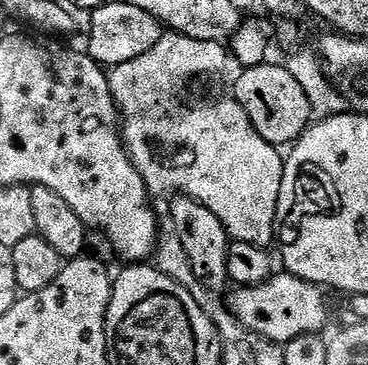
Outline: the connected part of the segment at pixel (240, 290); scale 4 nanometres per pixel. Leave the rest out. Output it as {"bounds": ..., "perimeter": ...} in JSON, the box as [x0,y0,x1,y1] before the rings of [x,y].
{"bounds":[228,272,330,344],"perimeter":[[[285,272],[275,273],[259,286],[240,286],[229,291],[228,305],[240,322],[252,332],[270,342],[285,344],[296,336],[325,331],[330,322],[330,306],[326,303],[327,291],[308,280]]]}

